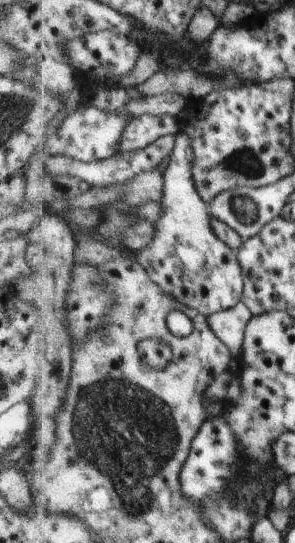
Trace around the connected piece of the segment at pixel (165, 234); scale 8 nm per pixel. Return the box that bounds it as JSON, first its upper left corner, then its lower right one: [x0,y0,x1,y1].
[133,133,245,316]

